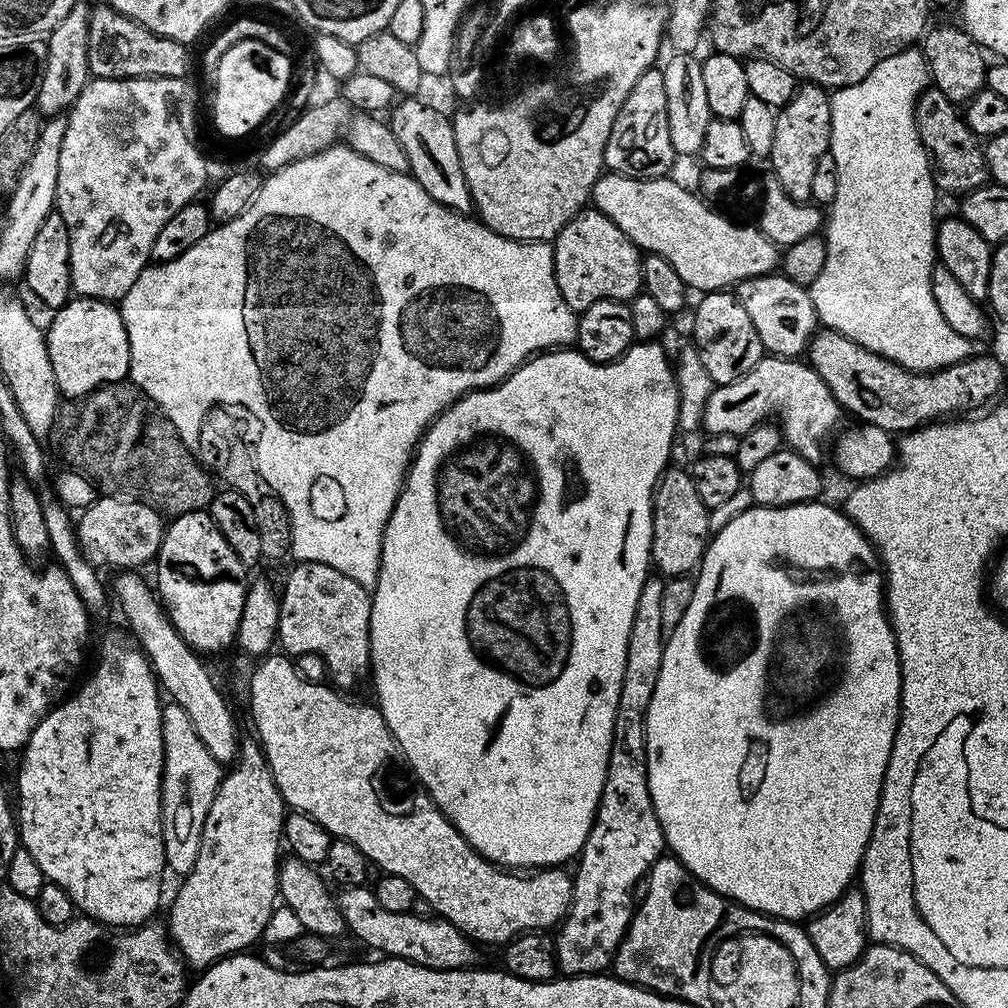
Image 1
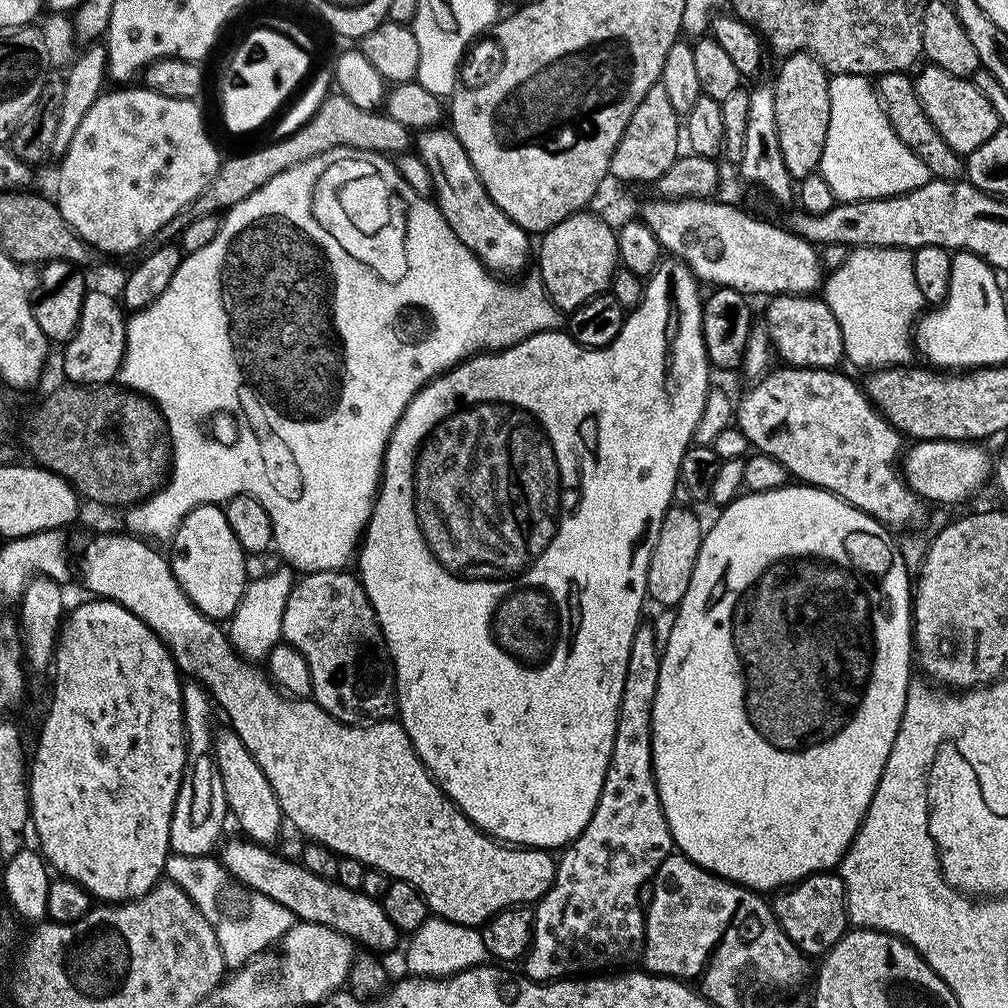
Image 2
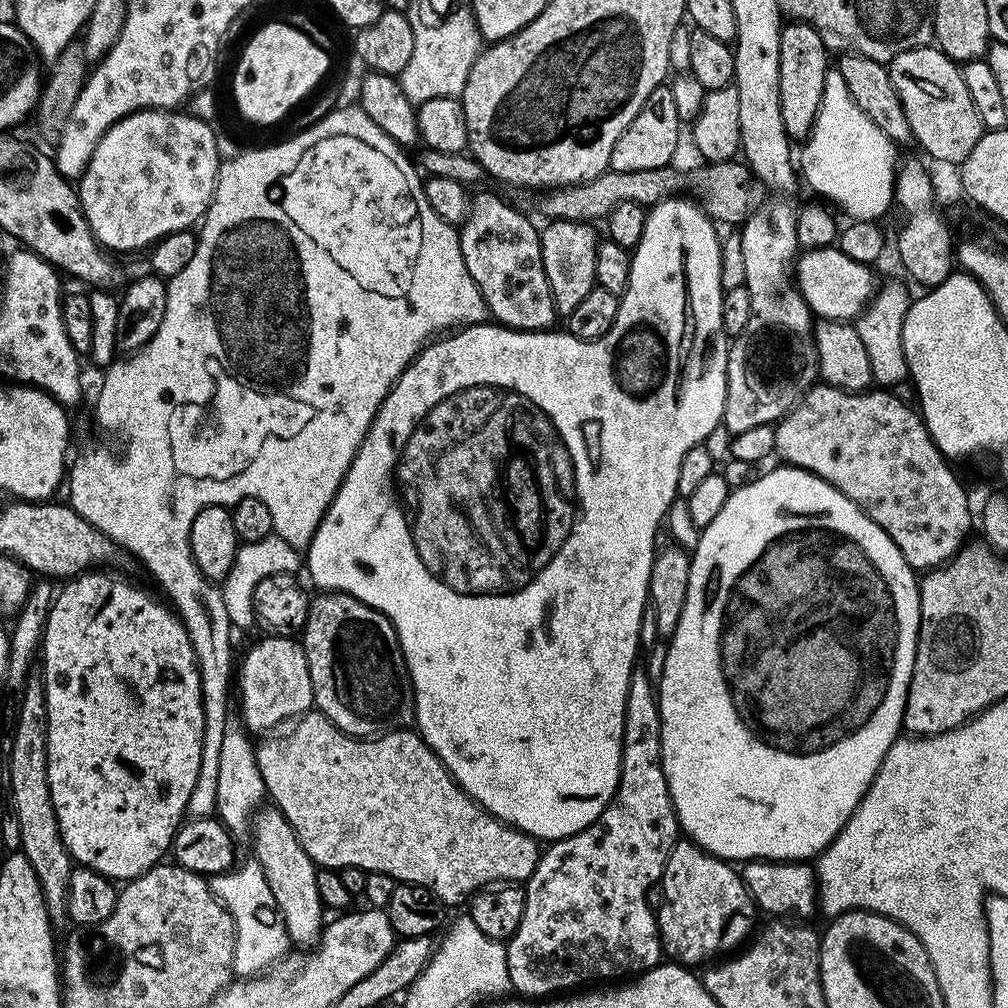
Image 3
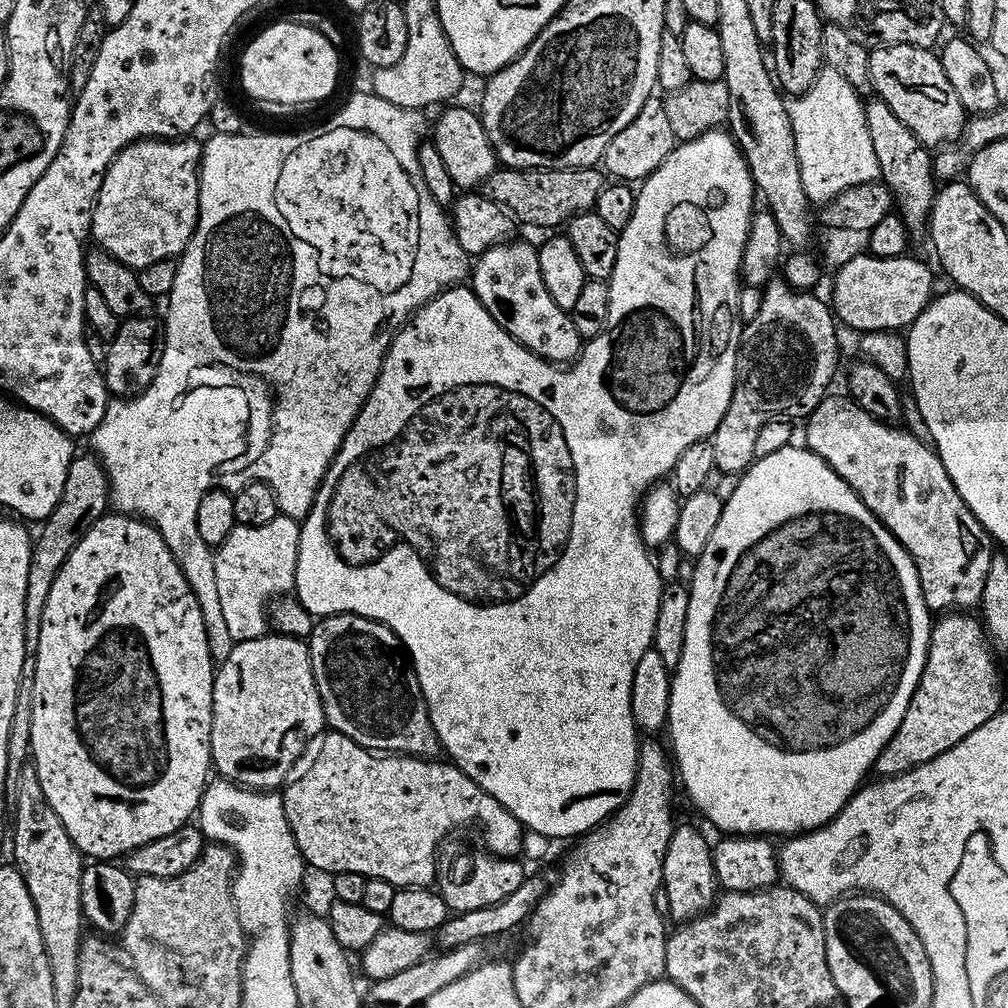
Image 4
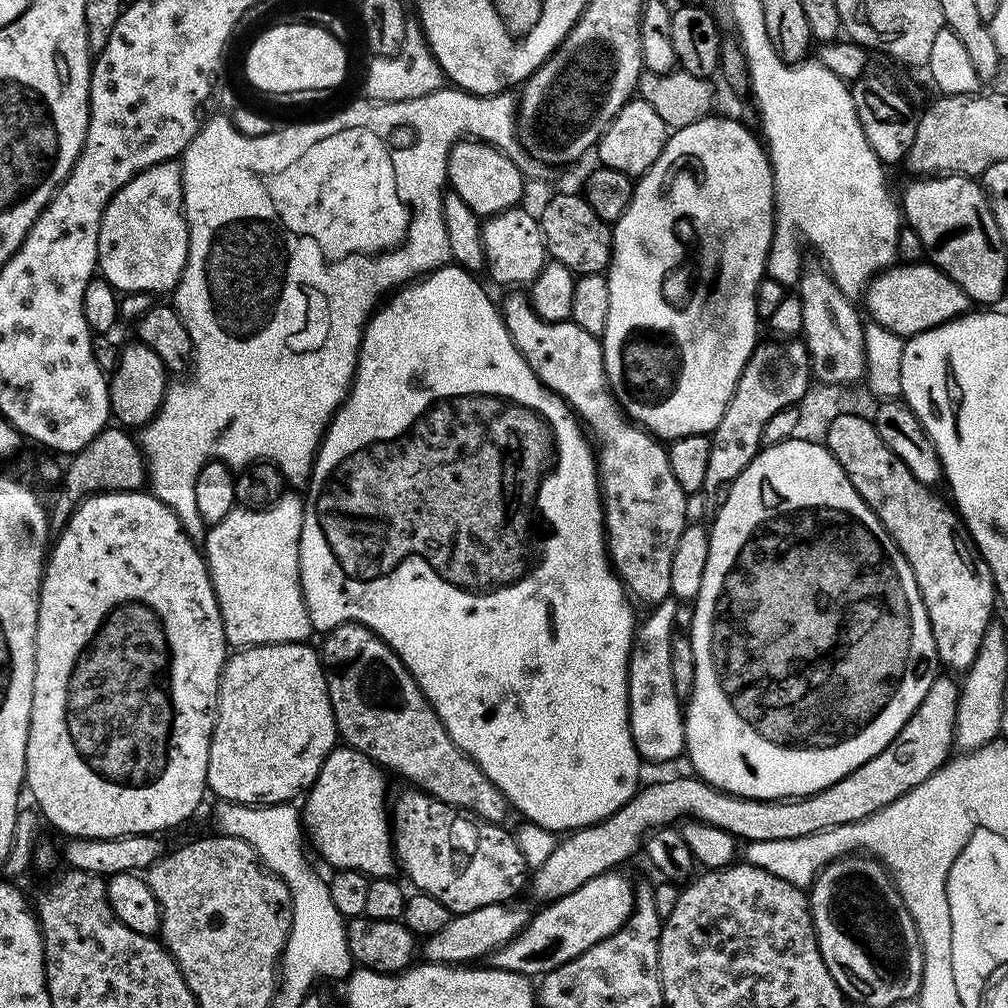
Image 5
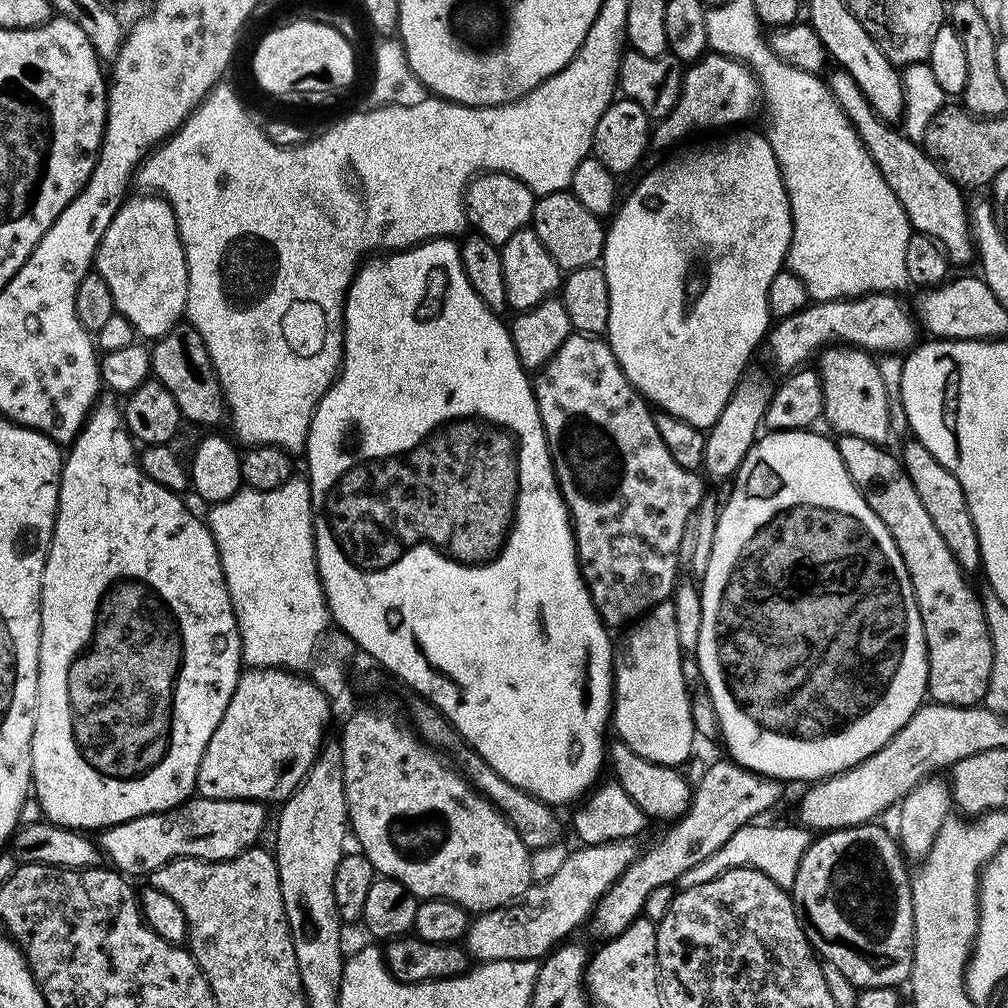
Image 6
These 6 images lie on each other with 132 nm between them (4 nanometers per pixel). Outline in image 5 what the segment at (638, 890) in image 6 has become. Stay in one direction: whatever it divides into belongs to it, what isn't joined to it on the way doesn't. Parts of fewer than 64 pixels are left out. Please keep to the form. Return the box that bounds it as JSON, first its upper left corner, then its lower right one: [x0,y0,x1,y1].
[487,870,636,978]

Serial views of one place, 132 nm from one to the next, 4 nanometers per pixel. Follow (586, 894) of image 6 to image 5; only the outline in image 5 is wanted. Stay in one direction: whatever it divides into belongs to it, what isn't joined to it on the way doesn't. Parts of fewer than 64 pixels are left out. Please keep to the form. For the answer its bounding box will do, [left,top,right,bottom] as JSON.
[422,902,530,966]

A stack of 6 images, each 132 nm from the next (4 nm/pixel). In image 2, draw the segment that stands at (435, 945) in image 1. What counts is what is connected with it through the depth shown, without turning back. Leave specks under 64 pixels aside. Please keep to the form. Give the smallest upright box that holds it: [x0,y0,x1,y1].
[219,838,398,954]

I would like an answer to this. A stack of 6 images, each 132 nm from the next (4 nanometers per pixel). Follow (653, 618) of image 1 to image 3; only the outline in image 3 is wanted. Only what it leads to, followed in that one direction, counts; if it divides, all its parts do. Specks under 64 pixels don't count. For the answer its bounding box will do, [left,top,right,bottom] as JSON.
[506,671,681,998]

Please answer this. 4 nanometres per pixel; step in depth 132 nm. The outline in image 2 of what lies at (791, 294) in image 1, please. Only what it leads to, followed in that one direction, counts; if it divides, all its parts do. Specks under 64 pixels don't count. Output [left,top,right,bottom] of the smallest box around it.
[763,294,845,368]

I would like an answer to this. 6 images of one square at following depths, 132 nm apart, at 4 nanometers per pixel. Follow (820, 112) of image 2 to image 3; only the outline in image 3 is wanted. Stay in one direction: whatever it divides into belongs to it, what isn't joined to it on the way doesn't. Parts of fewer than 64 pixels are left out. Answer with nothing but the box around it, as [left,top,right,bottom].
[778,22,830,142]

